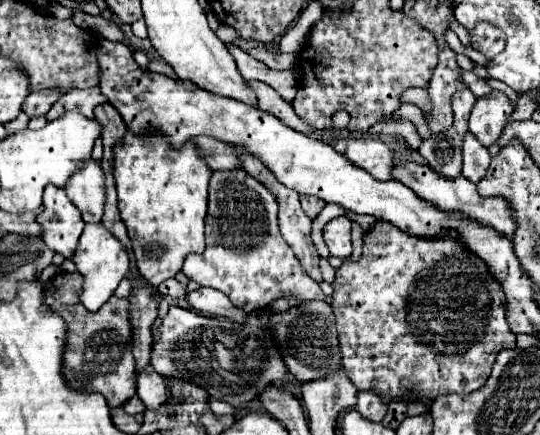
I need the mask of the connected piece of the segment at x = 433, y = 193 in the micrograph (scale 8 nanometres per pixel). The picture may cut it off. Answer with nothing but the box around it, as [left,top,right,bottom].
[392,161,516,237]

